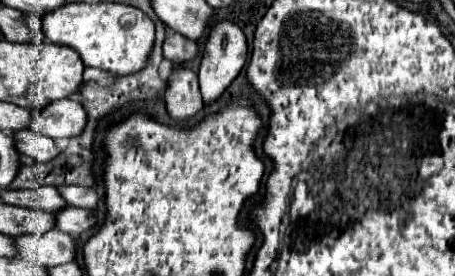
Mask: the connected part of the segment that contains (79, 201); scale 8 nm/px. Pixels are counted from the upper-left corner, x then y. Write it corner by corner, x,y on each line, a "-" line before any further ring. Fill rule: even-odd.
64,185
64,187
58,187
58,191
72,207
96,209
100,203
100,197
94,189
86,189
86,187
78,187
78,185

